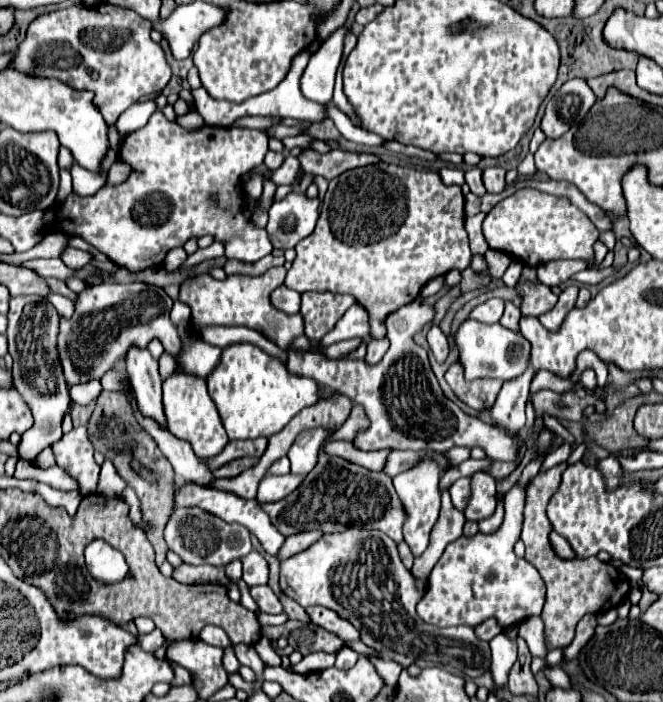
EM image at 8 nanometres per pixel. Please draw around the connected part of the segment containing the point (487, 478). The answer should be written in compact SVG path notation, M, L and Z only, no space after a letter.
M475 473L471 481L471 501L465 509L465 519L481 521L491 517L495 511L495 479L487 473Z

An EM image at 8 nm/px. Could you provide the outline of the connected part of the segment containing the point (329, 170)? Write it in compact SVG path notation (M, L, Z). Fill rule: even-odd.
M303 149L301 155L301 165L305 167L307 173L315 173L325 177L327 181L335 179L337 175L345 173L347 169L355 169L361 165L375 163L377 157L369 153L349 153L343 149L331 149L329 153L317 153L311 149Z

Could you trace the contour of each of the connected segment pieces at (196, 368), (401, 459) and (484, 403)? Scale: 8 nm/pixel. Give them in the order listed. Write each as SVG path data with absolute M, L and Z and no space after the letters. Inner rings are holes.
M197 339L193 345L185 345L181 349L181 365L185 373L193 373L199 377L211 375L211 369L221 361L221 349Z
M391 451L387 457L387 463L383 467L383 473L385 475L389 473L389 477L395 477L401 471L413 467L417 463L417 459L421 459L421 455L425 455L425 453L423 451L421 453L419 451Z
M455 361L447 373L445 381L453 389L453 393L471 409L479 411L483 407L491 407L497 399L497 393L503 385L501 379L475 379L475 381L465 381L463 377L463 365Z

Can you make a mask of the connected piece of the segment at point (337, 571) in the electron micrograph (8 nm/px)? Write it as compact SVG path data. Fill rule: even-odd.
M351 527L343 533L323 535L313 547L280 562L279 585L301 607L323 605L333 609L357 627L367 647L403 667L425 659L451 665L471 679L481 677L491 667L489 643L477 639L473 629L465 625L439 629L417 617L415 607L423 593L415 585L415 577L401 563L397 543L381 535L381 531Z

